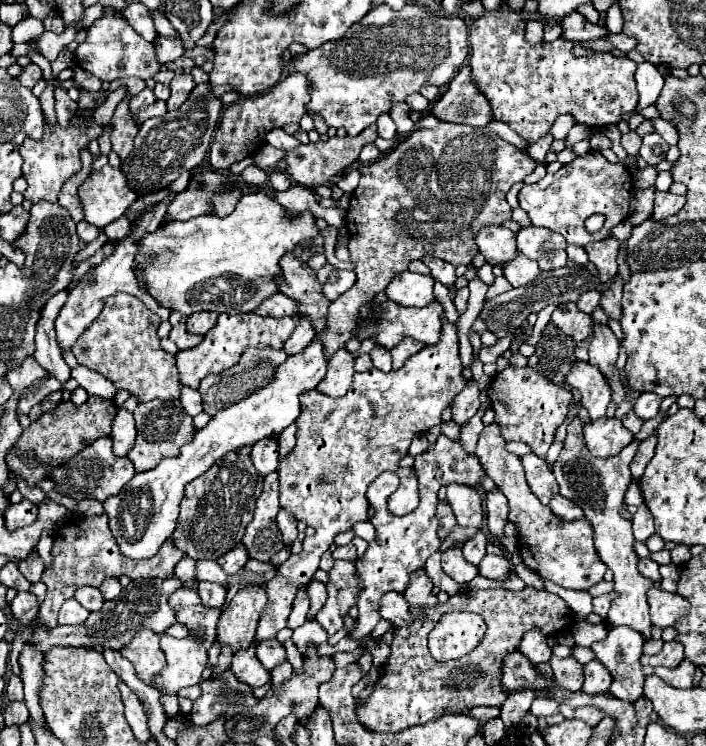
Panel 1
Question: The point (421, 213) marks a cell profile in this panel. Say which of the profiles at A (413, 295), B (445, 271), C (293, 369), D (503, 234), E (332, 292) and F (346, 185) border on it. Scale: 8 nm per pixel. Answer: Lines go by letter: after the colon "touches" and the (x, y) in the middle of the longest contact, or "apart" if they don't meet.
A: touches (395, 276)
B: touches (440, 258)
C: touches (323, 346)
D: touches (477, 233)
E: touches (349, 288)
F: touches (359, 181)

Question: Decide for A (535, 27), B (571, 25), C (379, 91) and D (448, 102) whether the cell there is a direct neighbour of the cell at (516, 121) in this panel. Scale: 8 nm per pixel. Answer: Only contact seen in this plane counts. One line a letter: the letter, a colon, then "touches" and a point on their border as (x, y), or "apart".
A: touches (526, 36)
B: touches (568, 39)
C: touches (468, 43)
D: touches (479, 90)

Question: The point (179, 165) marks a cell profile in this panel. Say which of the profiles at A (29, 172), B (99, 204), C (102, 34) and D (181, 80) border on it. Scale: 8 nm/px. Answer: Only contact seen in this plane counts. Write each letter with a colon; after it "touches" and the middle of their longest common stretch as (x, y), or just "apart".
A: apart
B: touches (127, 183)
C: apart
D: touches (184, 101)

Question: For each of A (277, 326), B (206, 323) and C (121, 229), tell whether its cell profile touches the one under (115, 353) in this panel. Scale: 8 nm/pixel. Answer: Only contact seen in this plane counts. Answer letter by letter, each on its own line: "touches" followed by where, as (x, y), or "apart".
A: touches (177, 370)
B: apart
C: apart

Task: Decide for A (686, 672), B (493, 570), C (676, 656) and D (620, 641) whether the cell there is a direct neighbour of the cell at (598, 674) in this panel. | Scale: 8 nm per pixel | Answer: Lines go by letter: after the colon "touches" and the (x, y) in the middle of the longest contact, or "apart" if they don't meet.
A: apart
B: apart
C: apart
D: touches (608, 671)

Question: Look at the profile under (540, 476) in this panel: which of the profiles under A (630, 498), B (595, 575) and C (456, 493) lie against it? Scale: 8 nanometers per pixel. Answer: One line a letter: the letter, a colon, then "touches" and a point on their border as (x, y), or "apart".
A: apart
B: touches (529, 486)
C: apart

